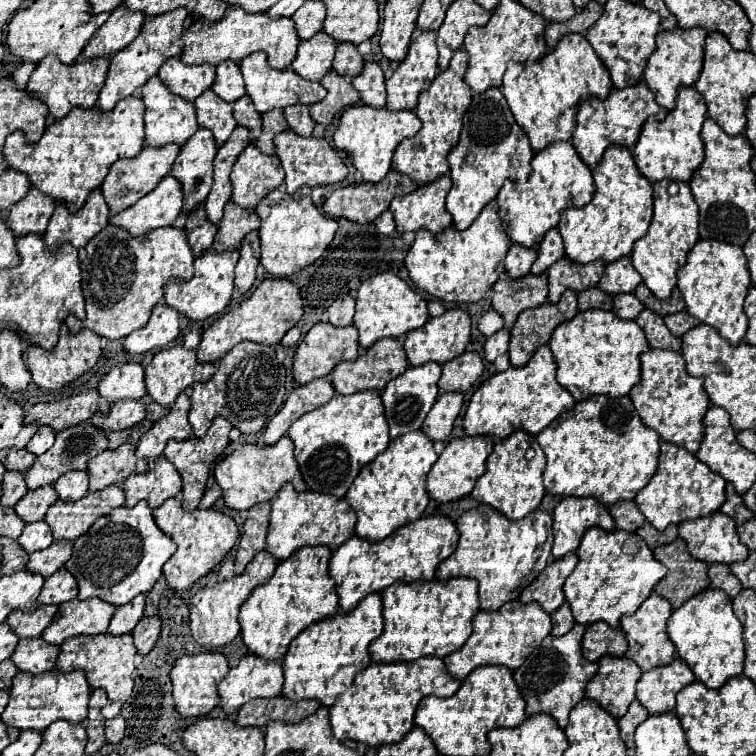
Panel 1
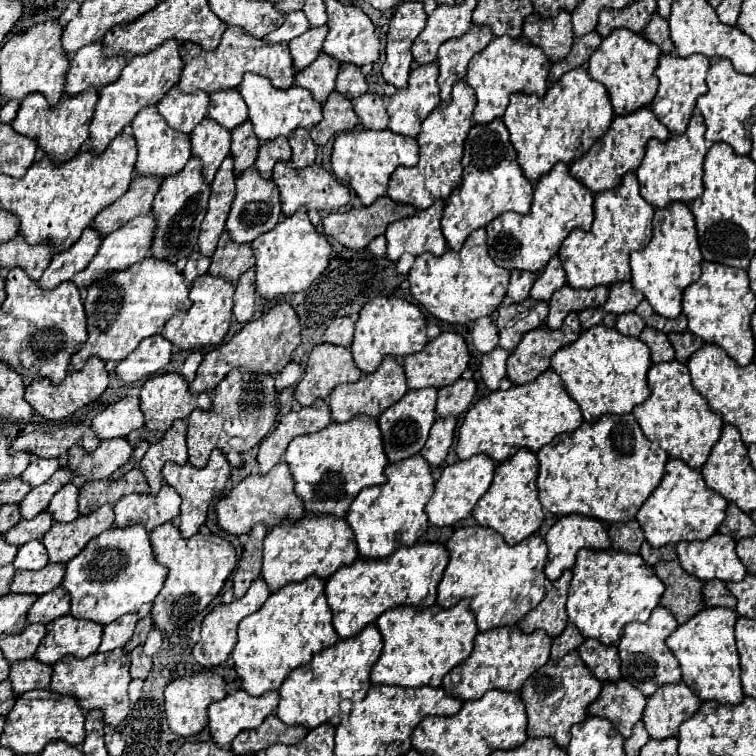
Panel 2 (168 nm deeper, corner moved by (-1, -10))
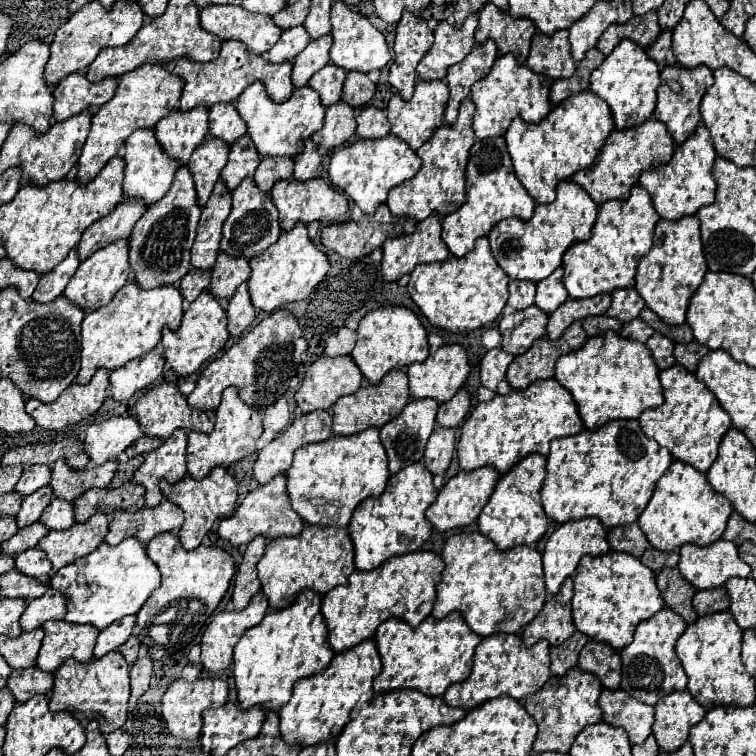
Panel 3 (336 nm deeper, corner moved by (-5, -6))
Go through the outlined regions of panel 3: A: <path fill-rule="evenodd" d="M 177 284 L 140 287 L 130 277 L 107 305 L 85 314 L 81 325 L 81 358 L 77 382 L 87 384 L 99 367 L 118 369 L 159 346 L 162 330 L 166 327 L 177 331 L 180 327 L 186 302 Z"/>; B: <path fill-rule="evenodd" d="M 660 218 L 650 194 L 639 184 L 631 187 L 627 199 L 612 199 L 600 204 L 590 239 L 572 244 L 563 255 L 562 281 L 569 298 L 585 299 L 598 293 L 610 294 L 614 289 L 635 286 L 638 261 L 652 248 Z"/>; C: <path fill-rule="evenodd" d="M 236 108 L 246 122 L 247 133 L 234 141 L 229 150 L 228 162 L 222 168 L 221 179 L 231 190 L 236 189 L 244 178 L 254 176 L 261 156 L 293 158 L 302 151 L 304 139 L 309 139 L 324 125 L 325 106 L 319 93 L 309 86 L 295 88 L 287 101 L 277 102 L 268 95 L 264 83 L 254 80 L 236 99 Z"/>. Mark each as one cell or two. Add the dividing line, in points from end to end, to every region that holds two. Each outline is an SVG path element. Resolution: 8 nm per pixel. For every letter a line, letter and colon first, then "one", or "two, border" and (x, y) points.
A: one
B: one
C: two, border (247, 131), (255, 149), (261, 155)

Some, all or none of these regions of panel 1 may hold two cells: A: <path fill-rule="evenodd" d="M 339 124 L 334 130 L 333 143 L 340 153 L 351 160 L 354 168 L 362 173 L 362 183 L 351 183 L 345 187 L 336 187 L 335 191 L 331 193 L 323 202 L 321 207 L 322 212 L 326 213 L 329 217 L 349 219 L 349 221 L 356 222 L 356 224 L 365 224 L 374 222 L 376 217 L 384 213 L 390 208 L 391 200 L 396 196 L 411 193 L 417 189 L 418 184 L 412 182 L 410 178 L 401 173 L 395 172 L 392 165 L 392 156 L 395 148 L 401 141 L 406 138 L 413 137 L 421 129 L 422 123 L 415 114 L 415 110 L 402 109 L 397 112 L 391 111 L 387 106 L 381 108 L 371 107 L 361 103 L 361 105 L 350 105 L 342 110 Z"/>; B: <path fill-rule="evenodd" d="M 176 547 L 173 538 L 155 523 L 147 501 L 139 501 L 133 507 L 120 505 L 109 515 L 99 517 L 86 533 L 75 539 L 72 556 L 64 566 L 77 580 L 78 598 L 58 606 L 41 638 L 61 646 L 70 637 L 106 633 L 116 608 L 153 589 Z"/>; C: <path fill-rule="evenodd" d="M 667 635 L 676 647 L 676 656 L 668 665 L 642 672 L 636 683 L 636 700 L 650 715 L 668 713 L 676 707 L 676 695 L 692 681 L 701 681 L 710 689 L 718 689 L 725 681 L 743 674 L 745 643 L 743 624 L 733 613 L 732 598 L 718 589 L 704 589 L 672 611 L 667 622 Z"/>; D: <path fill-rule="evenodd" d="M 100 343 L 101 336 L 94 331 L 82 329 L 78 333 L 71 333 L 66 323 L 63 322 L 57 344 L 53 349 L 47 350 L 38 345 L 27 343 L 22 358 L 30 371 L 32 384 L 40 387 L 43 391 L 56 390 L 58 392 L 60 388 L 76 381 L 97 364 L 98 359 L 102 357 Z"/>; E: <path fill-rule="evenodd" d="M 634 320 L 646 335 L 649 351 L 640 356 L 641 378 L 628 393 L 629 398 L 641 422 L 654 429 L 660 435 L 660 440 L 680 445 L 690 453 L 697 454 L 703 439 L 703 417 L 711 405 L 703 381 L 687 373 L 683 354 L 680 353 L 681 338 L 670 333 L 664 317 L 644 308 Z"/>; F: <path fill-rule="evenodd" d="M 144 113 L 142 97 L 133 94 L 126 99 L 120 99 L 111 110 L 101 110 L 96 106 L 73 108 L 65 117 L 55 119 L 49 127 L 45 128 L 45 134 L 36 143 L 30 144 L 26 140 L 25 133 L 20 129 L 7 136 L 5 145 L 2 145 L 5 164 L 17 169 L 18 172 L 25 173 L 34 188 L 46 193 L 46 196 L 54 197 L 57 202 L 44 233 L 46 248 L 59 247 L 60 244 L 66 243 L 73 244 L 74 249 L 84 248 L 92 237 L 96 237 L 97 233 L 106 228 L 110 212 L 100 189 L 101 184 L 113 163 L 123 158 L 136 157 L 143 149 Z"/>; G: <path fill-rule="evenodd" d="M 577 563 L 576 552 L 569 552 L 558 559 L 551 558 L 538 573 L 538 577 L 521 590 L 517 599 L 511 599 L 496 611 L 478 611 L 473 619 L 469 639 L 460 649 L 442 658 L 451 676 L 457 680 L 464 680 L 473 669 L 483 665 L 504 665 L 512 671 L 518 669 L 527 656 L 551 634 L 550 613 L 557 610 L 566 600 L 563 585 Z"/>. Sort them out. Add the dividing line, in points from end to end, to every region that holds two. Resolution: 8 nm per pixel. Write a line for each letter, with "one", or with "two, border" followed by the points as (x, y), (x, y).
A: two, border (392, 168), (381, 180), (363, 180)
B: two, border (78, 598), (86, 599), (91, 596), (98, 596), (116, 607)
C: two, border (676, 656), (684, 662), (696, 679)
D: one
E: two, border (649, 348), (666, 348), (679, 352)
F: two, border (99, 188), (94, 188), (75, 211), (71, 211), (63, 202), (57, 203)
G: two, border (517, 598), (522, 601), (536, 601), (549, 613)

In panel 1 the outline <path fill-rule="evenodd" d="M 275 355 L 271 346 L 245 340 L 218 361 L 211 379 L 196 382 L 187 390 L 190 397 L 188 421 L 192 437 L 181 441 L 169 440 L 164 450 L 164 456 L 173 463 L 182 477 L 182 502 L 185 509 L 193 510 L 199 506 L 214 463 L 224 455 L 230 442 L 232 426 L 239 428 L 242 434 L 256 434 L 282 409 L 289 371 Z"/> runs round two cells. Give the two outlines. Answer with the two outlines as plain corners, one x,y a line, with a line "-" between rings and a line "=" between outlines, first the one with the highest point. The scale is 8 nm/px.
245,340
218,361
211,379
190,385
187,390
190,397
188,421
192,436
205,436
214,417
218,416
225,417
231,426
239,428
242,434
248,436
263,430
270,418
282,409
286,394
285,381
289,371
275,355
271,346
=
214,417
211,427
207,429
205,436
188,437
185,440
169,440
165,446
164,456
171,461
177,472
180,473
182,477
182,491
183,491
183,506
185,509
193,510
199,506
201,497
206,490
207,481
209,475
214,469
214,463
224,455
224,450
226,450
227,445
230,442
229,432
232,426
229,421
225,420
225,417

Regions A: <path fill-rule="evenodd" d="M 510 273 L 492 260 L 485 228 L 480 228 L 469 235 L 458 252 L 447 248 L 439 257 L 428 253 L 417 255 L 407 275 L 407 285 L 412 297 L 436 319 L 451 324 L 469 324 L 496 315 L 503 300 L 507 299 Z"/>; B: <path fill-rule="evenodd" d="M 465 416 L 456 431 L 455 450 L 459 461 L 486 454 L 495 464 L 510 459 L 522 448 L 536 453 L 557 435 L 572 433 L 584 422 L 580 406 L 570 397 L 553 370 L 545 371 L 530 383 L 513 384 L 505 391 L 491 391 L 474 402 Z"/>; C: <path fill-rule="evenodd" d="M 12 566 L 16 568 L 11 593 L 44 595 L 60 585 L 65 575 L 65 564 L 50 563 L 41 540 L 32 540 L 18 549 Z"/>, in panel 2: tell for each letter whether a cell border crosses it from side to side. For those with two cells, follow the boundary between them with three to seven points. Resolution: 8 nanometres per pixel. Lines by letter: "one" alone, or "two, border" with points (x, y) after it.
A: one
B: one
C: two, border (48, 561), (42, 568), (35, 570), (16, 570)

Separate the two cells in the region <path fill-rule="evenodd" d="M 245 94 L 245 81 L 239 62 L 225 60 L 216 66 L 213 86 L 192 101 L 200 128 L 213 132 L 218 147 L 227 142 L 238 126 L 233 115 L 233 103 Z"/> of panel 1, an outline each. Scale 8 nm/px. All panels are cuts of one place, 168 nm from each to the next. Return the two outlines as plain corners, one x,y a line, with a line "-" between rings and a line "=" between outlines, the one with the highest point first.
225,60
216,66
216,77
211,90
228,103
234,103
246,94
239,62
=
211,88
206,89
197,100
192,102
200,128
213,132
214,142
218,147
223,146
238,126
233,115
233,104
221,100
221,97
218,97

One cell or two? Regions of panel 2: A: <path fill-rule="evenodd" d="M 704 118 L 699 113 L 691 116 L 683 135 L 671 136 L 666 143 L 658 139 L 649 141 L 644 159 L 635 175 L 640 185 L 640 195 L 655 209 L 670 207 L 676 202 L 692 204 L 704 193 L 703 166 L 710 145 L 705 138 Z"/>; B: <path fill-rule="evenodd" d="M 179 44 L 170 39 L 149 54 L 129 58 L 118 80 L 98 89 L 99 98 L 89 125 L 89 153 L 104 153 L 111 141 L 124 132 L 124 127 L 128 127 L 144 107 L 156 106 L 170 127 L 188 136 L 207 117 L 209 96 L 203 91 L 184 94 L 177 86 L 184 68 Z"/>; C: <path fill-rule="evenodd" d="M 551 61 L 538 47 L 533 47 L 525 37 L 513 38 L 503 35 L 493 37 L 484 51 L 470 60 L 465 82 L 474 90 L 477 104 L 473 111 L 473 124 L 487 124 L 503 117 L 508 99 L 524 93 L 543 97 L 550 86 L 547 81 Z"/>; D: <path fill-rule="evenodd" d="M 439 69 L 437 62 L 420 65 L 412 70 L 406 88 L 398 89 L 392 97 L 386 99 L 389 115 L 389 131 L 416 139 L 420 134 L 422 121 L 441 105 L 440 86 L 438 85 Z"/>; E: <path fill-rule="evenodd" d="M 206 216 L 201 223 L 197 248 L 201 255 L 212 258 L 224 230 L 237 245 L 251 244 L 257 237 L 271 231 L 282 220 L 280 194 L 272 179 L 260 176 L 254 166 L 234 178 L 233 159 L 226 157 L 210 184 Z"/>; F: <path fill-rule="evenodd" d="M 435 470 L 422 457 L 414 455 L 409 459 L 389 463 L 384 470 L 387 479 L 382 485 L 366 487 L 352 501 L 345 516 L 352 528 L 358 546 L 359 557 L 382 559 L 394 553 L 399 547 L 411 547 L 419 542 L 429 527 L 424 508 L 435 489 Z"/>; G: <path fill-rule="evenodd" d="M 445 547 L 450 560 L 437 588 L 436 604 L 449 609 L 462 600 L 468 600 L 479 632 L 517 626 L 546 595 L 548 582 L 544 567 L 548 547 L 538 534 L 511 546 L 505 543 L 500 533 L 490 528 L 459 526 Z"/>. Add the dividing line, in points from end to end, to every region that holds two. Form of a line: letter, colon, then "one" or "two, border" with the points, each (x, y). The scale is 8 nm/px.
A: one
B: two, border (176, 86), (173, 86), (156, 106)
C: one
D: one
E: two, border (235, 178), (234, 194), (224, 223), (225, 229)
F: one
G: one

